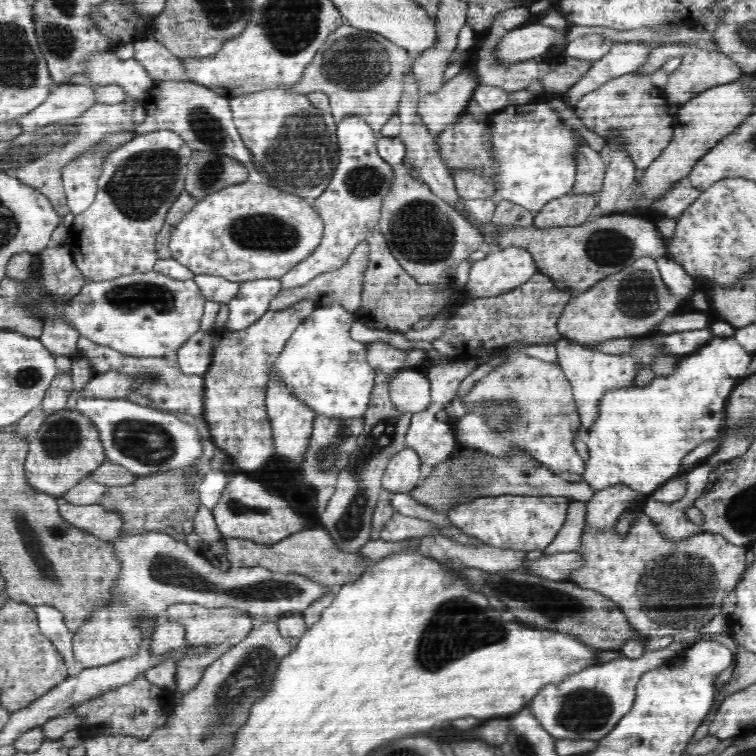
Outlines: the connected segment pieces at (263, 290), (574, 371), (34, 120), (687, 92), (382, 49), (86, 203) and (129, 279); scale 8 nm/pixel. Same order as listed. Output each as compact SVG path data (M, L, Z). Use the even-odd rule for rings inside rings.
M264 278L240 284L238 294L227 300L229 315L225 330L240 331L254 324L282 289L281 279Z
M641 337L634 344L632 352L626 354L608 354L605 351L594 351L588 347L560 338L555 342L558 361L565 377L570 381L573 399L580 417L580 426L590 430L592 423L598 416L599 399L606 390L615 387L632 387L638 369L652 368L656 360L655 341L653 337Z
M64 84L56 88L38 108L15 121L22 127L22 131L28 132L70 121L98 103L94 92L93 87L84 84Z
M692 47L681 56L682 62L679 67L669 74L667 85L663 88L667 101L674 105L682 106L696 98L709 88L729 84L738 81L744 73L730 57L720 54L718 51L708 51L704 48Z
M345 22L322 44L317 56L306 66L305 72L301 76L301 81L292 87L282 88L296 91L298 94L306 96L314 91L324 92L329 97L330 114L337 124L345 117L359 117L371 127L374 133L380 134L384 124L389 122L394 114L398 113L398 104L404 92L403 78L412 71L414 63L414 56L410 55L404 47L392 43L388 38L371 30L360 30Z
M135 132L106 135L104 140L100 139L94 147L88 148L61 168L66 207L72 214L88 210L98 192L98 178L101 177L106 158L118 147L126 145L135 135Z
M35 254L33 257L31 273L25 281L20 282L16 297L17 304L22 304L28 312L34 312L39 320L58 318L59 314L81 337L137 357L164 357L168 352L177 352L179 346L201 329L200 321L207 298L193 279L181 281L154 270L102 282L88 279L75 297L54 301L36 281L36 278L40 278L40 271L35 270L38 257Z

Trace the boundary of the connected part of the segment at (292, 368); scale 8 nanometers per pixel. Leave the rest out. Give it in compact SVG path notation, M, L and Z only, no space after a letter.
M324 301L315 308L306 320L291 334L282 352L276 355L275 362L268 372L268 383L278 380L296 400L303 402L318 417L362 420L370 402L370 392L374 388L374 369L368 362L366 345L350 337L350 326L354 315L338 302Z

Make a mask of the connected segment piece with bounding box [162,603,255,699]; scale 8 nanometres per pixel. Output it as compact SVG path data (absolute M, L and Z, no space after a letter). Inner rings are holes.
M178 604L172 605L165 610L163 619L170 622L177 622L186 630L186 647L188 652L177 662L175 674L175 686L173 690L179 699L186 693L196 689L202 674L216 658L220 658L226 650L230 650L238 642L246 639L255 625L255 619L246 611L234 607L209 608L198 604ZM190 653L190 655L188 655Z

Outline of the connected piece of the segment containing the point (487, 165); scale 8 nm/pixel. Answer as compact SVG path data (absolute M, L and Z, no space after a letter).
M464 111L464 114L450 124L446 131L434 134L442 161L450 169L450 172L453 173L459 167L470 167L473 164L472 166L479 168L481 174L490 177L493 182L492 162L488 157L488 139L491 138L491 133L488 132L489 117L487 116L485 120L475 120L469 112Z

